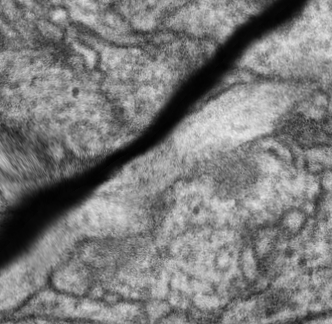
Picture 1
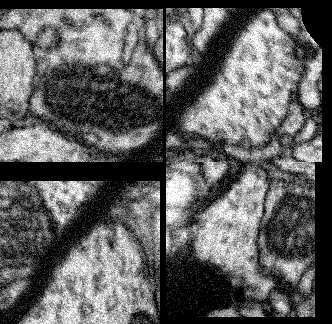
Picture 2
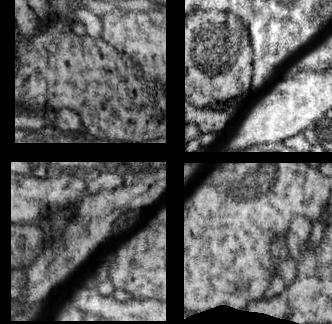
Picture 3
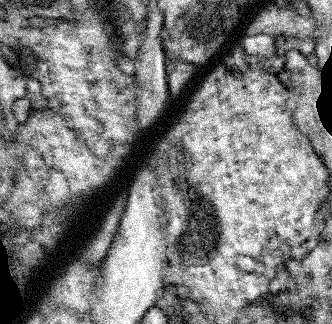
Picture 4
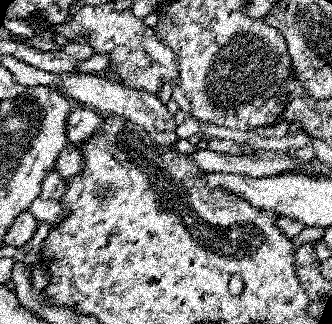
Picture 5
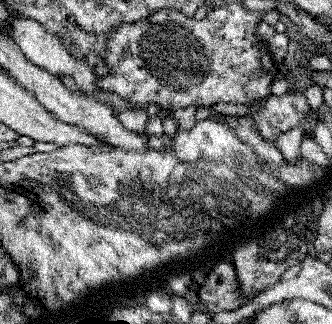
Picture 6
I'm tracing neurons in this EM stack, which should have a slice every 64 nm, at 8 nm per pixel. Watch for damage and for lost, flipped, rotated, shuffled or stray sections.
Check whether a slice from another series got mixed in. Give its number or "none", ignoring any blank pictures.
2

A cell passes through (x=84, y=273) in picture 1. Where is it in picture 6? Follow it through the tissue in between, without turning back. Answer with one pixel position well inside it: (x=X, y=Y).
(x=218, y=294)

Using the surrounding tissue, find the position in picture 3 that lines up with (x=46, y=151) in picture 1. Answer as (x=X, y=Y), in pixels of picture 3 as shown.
(x=54, y=120)

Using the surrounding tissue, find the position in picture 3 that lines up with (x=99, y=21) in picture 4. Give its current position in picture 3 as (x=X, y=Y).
(x=21, y=99)

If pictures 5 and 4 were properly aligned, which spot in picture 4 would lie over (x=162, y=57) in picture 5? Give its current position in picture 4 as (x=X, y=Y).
(x=92, y=133)

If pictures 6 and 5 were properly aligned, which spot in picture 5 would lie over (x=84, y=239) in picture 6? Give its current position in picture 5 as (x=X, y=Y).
(x=191, y=259)

